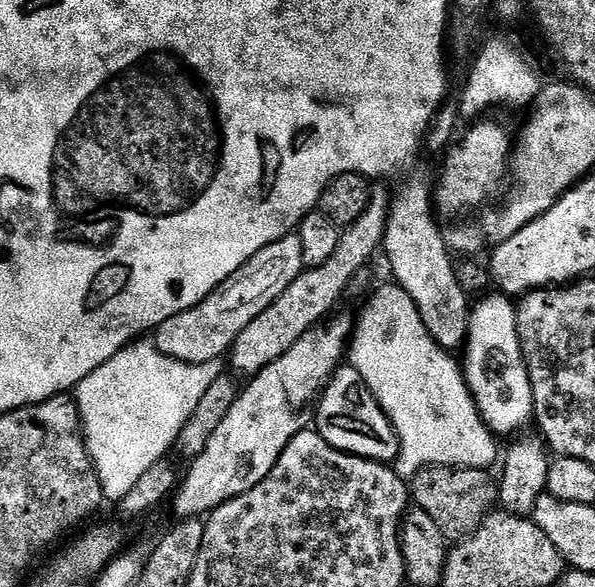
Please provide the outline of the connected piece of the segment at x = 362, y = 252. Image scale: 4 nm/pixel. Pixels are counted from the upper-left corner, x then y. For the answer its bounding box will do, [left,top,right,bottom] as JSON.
[231,191,390,378]

